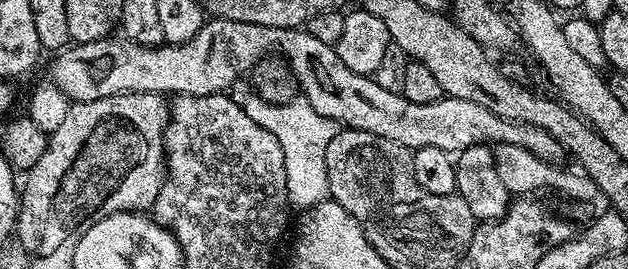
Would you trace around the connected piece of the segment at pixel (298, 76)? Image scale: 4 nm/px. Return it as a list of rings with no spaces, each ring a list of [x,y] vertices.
[[[211,17],[209,20],[203,21],[200,32],[196,32],[196,36],[192,36],[192,40],[181,42],[178,46],[169,44],[141,46],[130,42],[124,36],[79,42],[61,51],[55,57],[58,59],[55,60],[50,74],[54,77],[51,78],[53,85],[57,86],[60,92],[64,92],[71,103],[91,102],[100,100],[104,96],[116,96],[117,94],[208,96],[229,91],[229,86],[245,70],[246,73],[253,71],[254,66],[267,52],[274,51],[279,52],[290,66],[290,72],[294,74],[297,85],[304,95],[305,101],[310,103],[310,107],[320,116],[330,118],[351,130],[363,130],[372,132],[376,136],[384,136],[388,140],[396,140],[396,144],[406,146],[411,152],[420,148],[440,148],[451,152],[461,152],[475,144],[503,142],[526,148],[532,152],[532,155],[542,158],[549,164],[554,164],[558,157],[563,157],[564,151],[556,136],[544,132],[544,128],[536,128],[532,124],[501,118],[472,100],[443,96],[432,104],[409,102],[402,93],[382,88],[373,77],[352,72],[338,59],[338,52],[334,46],[324,44],[324,40],[316,40],[316,36],[312,36],[309,29],[306,28],[278,30],[275,26],[261,26],[247,22],[233,22],[227,18]]]

